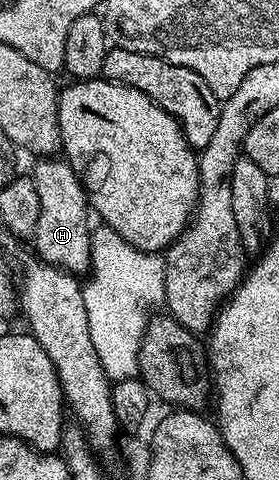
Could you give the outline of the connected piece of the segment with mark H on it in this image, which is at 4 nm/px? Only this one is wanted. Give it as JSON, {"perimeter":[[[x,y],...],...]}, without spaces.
{"perimeter":[[[43,157],[30,172],[37,185],[37,197],[41,197],[41,217],[37,217],[37,229],[33,236],[34,254],[45,263],[52,263],[64,271],[86,272],[91,266],[92,224],[87,224],[89,204],[87,192],[79,182],[79,172],[71,168],[63,157]]]}

